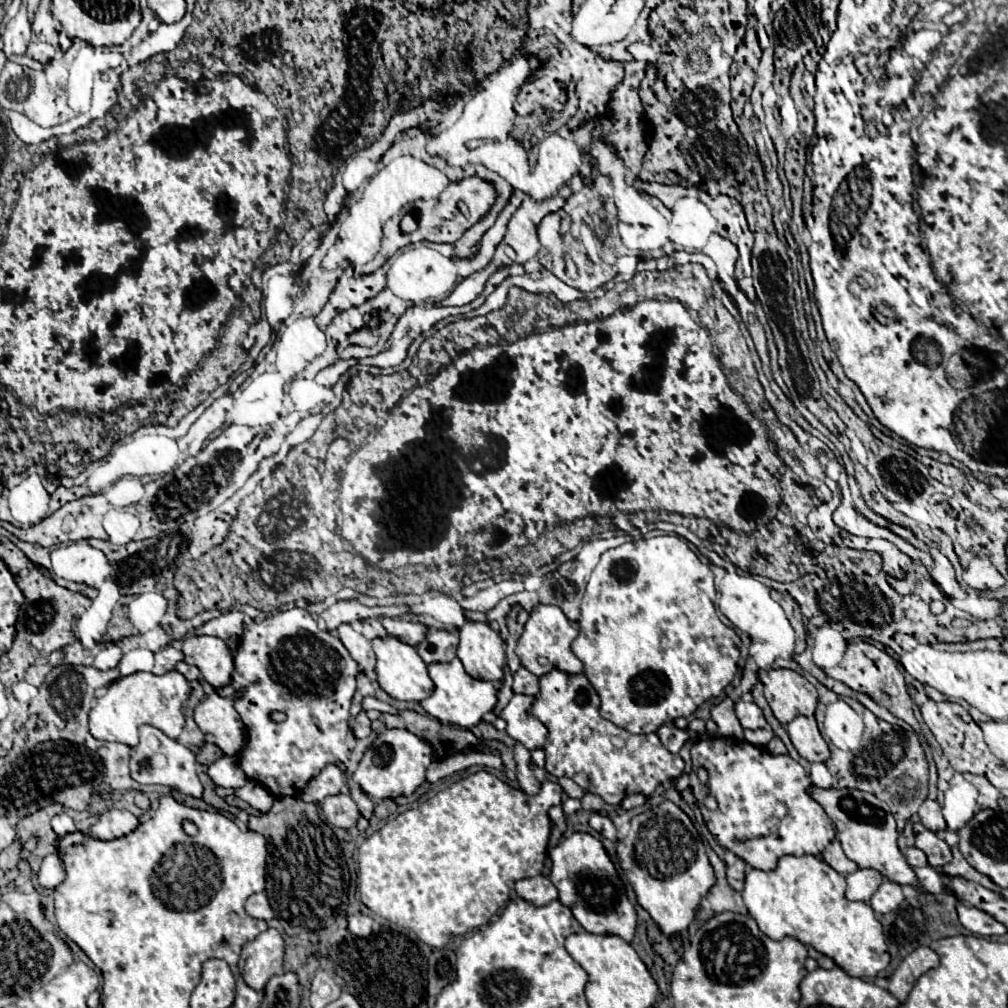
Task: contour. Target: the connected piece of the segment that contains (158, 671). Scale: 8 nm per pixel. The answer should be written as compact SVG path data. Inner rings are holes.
M167 645L167 647L163 647L161 651L155 653L155 667L153 667L153 673L155 673L155 675L165 675L167 671L173 671L179 661L183 661L181 651L179 651L177 647Z

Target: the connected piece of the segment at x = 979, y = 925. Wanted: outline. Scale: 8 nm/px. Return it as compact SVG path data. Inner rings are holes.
M965 903L957 905L957 917L959 917L961 925L965 929L969 929L971 933L975 933L975 935L987 937L987 935L1003 935L1003 933L1007 933L1007 929L999 921L995 921L987 913L983 913L983 911L975 909L975 907L969 907Z

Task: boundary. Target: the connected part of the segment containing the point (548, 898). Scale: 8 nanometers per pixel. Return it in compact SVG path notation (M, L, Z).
M541 875L517 881L515 891L521 899L525 899L527 903L533 903L535 907L543 907L557 899L557 889L547 877L541 877Z

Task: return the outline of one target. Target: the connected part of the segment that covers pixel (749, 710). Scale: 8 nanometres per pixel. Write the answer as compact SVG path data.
M737 701L735 703L735 715L737 715L743 729L763 729L763 727L767 727L763 711L755 703Z

